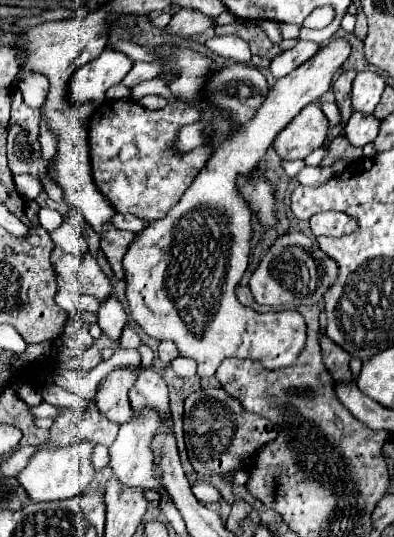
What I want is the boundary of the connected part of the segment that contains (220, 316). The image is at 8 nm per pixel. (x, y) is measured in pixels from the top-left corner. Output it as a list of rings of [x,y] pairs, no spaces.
[[[346,39],[328,41],[320,51],[304,61],[304,65],[296,67],[286,77],[278,79],[276,85],[270,89],[268,99],[256,111],[254,119],[246,125],[240,125],[238,131],[224,139],[214,153],[210,155],[204,169],[186,189],[182,199],[168,211],[164,219],[152,221],[130,245],[128,253],[124,255],[124,269],[126,269],[126,297],[130,303],[130,313],[142,329],[156,339],[170,339],[176,343],[178,353],[182,357],[190,357],[196,361],[200,379],[212,379],[220,361],[232,355],[254,355],[264,357],[264,365],[268,369],[280,369],[294,365],[306,345],[306,323],[304,317],[294,311],[270,311],[270,313],[256,313],[252,307],[240,305],[234,295],[236,283],[242,279],[248,267],[248,253],[250,253],[250,237],[252,237],[252,213],[248,205],[240,199],[236,191],[236,177],[242,173],[250,173],[256,165],[264,161],[266,149],[272,145],[274,137],[312,101],[320,99],[330,83],[332,75],[342,67],[348,59],[352,45]]]

